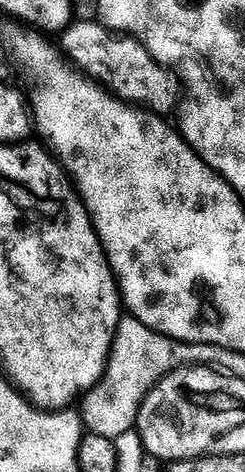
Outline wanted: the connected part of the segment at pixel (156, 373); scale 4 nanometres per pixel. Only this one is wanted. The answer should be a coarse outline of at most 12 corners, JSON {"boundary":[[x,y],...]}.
{"boundary":[[122,317],[105,374],[80,399],[84,429],[136,427],[162,378],[219,364],[220,346],[180,342]]}

